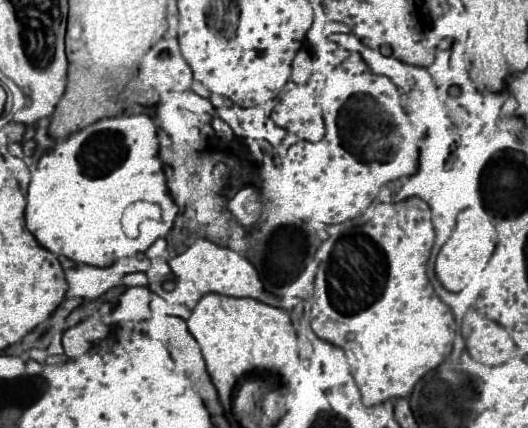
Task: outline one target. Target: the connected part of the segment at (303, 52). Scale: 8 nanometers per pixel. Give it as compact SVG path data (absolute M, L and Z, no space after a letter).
M299 49L291 63L291 69L293 69L291 73L293 83L303 83L311 73L311 53L307 49Z

